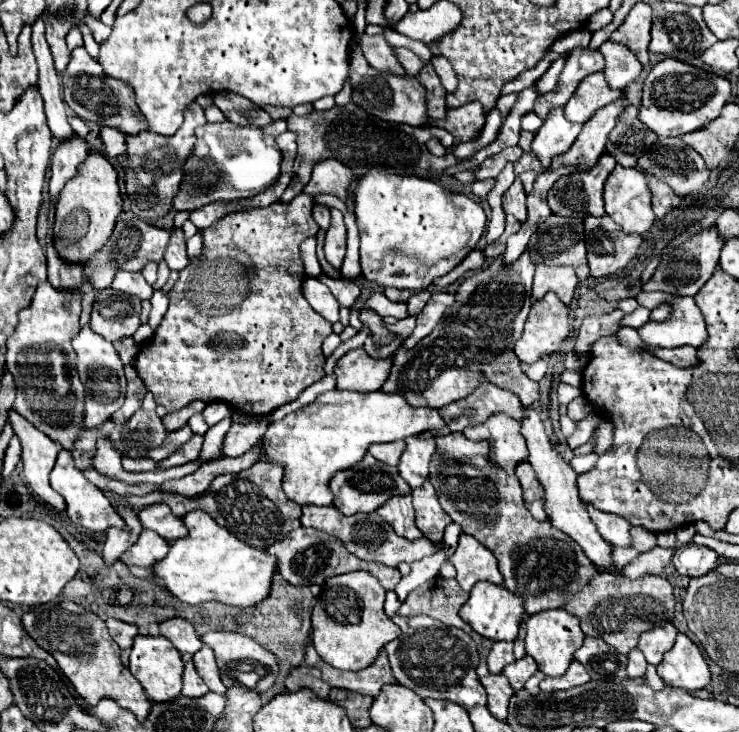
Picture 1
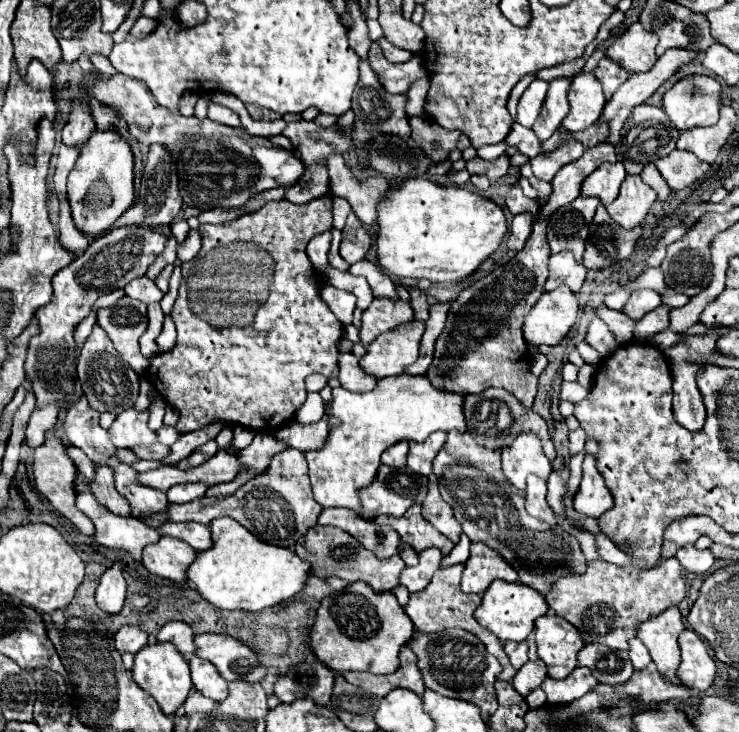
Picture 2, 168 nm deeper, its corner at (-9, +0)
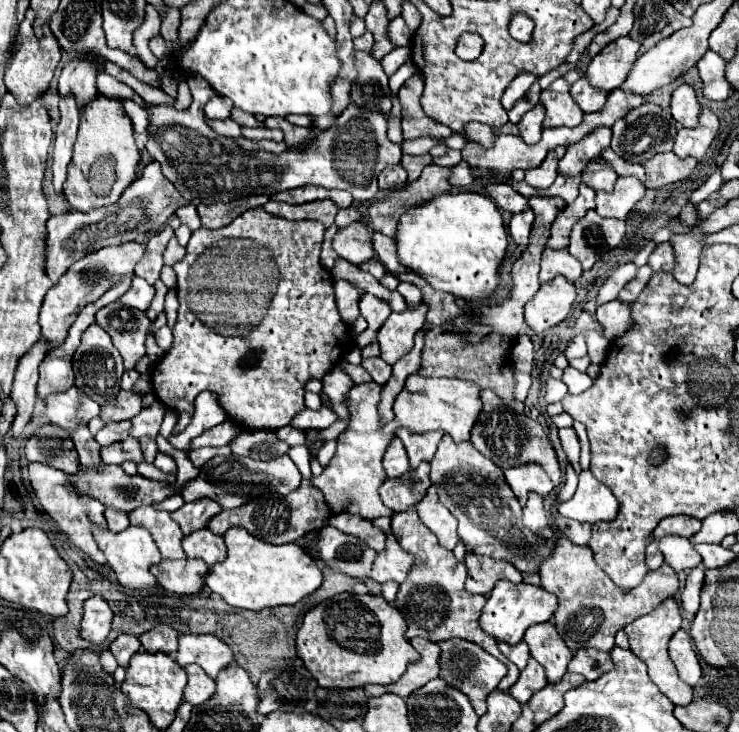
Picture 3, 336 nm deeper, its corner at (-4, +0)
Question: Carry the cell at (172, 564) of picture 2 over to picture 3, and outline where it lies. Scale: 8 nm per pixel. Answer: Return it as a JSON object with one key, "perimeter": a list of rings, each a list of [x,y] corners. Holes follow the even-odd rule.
{"perimeter":[[[161,560],[155,568],[155,578],[159,584],[173,594],[199,594],[203,588],[203,578],[209,574],[209,566],[203,560]]]}

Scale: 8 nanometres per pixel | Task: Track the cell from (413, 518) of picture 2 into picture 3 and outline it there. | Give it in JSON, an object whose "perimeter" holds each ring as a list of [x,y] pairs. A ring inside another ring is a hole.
{"perimeter":[[[407,508],[399,514],[395,514],[391,518],[391,526],[393,526],[393,532],[397,534],[401,548],[405,552],[409,552],[415,560],[413,570],[409,572],[405,582],[401,584],[401,588],[397,592],[397,600],[395,600],[397,610],[403,614],[403,618],[409,626],[405,636],[409,640],[411,638],[427,638],[431,642],[461,638],[461,640],[469,640],[469,642],[481,646],[485,652],[495,656],[497,660],[501,660],[507,666],[507,676],[497,686],[499,690],[507,692],[517,682],[519,668],[499,652],[497,640],[481,630],[479,616],[481,616],[481,610],[483,610],[487,598],[473,596],[465,590],[465,564],[459,562],[453,556],[453,552],[439,546],[437,536],[425,528],[425,524],[419,520],[415,508]]]}

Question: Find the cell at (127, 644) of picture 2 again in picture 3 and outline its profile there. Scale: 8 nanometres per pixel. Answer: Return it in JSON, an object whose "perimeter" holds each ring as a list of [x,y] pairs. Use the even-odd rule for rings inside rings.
{"perimeter":[[[121,634],[121,636],[117,636],[117,638],[109,644],[109,650],[111,650],[111,654],[115,656],[115,660],[119,662],[119,666],[127,668],[131,656],[141,650],[141,644],[139,644],[139,640],[137,640],[135,636],[131,636],[131,634]]]}

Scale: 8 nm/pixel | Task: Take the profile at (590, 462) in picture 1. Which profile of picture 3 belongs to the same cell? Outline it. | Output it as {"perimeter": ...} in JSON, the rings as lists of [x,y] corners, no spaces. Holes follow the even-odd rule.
{"perimeter":[[[589,470],[579,474],[579,488],[569,502],[559,506],[559,514],[577,522],[607,522],[617,516],[617,500],[609,488],[603,488]]]}

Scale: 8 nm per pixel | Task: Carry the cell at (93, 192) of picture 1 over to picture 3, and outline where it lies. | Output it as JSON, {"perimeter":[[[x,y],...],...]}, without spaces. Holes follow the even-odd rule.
{"perimeter":[[[99,94],[93,102],[81,108],[79,134],[67,168],[67,180],[63,184],[63,194],[71,208],[89,212],[91,208],[109,206],[119,200],[123,190],[137,178],[137,164],[141,162],[141,152],[133,134],[131,118],[117,98],[105,98]]]}

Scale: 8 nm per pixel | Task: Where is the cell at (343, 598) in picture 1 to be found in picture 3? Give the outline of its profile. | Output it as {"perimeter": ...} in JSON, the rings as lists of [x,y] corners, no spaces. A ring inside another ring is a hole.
{"perimeter":[[[347,592],[317,604],[305,614],[303,624],[297,630],[297,654],[321,688],[333,688],[339,680],[353,672],[357,672],[357,688],[363,688],[367,684],[393,684],[403,676],[409,664],[419,662],[419,652],[405,638],[405,630],[407,622],[403,620],[401,612],[383,596],[363,596]]]}

